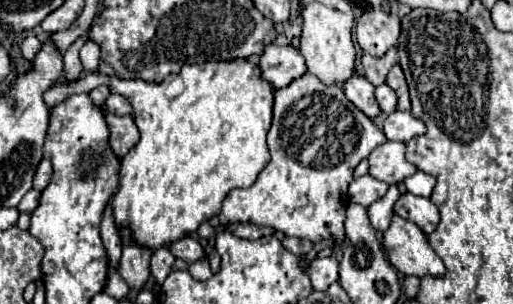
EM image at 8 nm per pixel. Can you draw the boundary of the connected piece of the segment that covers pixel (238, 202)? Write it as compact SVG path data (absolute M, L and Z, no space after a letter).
M310 73L302 75L274 93L274 119L268 131L270 163L252 187L228 193L220 211L220 225L248 221L314 243L328 237L344 239L346 191L352 171L382 141L386 135L346 99L340 87L326 87Z

